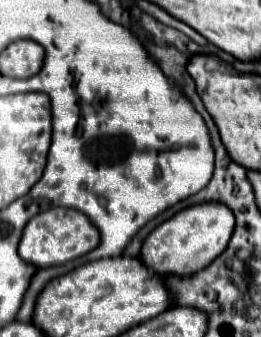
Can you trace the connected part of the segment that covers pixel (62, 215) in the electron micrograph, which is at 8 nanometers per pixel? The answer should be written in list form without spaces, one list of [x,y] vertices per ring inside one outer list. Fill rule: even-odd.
[[[49,208],[35,218],[29,220],[29,224],[23,230],[23,238],[19,244],[19,254],[25,262],[31,262],[39,268],[65,264],[67,260],[79,258],[89,254],[99,246],[99,230],[95,224],[79,210],[73,208]]]

